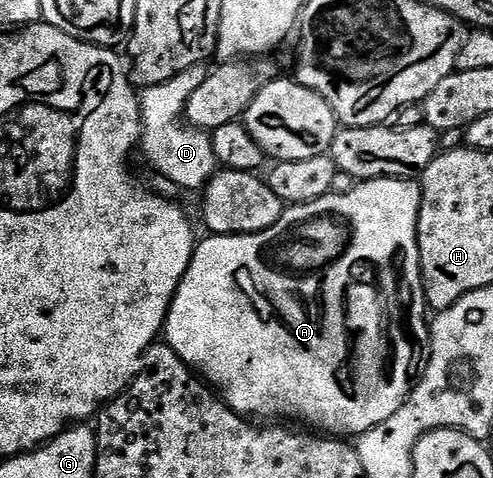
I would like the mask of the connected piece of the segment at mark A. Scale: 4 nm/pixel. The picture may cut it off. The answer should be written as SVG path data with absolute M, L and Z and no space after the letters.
M366 180L352 187L356 188L350 189L349 192L332 190L327 195L318 197L316 200L293 203L291 206L285 207L284 213L278 218L278 222L274 222L274 226L270 226L261 232L242 232L235 236L208 234L205 235L206 238L201 244L199 241L195 245L190 266L178 286L176 297L173 298L172 305L168 311L168 321L164 323L163 335L166 337L168 347L174 349L184 359L184 363L189 368L199 373L215 389L220 399L228 407L234 409L239 416L245 418L261 416L264 422L276 422L279 421L276 420L279 416L289 416L292 420L301 420L304 424L313 424L314 427L321 428L321 430L316 430L324 434L331 434L336 438L352 438L348 436L359 438L364 433L369 432L374 426L386 422L386 418L390 418L390 414L394 414L403 406L405 400L408 399L408 393L414 387L414 378L419 377L424 369L428 367L430 320L429 317L424 317L424 312L426 313L426 301L424 298L424 283L422 282L422 274L420 273L420 247L418 246L418 238L416 237L416 227L418 226L418 218L420 217L420 185L416 180Z

